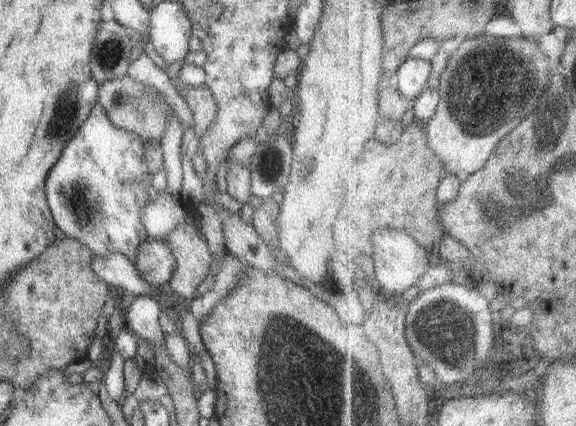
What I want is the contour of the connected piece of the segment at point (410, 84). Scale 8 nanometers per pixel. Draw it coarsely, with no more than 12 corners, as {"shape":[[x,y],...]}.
{"shape":[[409,59],[401,67],[400,90],[407,100],[423,95],[433,63]]}

